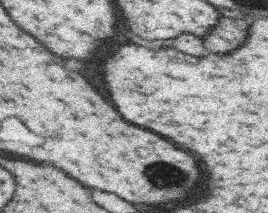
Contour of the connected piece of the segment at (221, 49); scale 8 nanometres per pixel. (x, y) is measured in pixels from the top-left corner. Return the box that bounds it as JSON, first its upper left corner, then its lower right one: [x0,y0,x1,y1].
[203,18,249,54]

